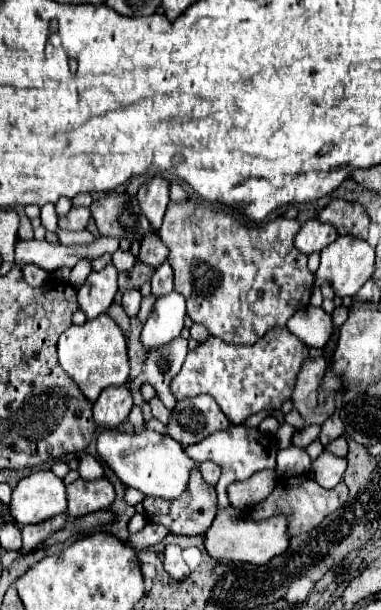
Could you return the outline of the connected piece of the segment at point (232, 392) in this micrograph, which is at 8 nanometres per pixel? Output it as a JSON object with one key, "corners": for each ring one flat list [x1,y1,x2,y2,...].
{"corners":[[286,327,268,331,254,345,226,345,222,339,210,337,188,353,180,373,170,381,170,391,176,399,212,395,232,423,242,423,254,413,280,409,290,399,298,369,306,357,306,345]]}

